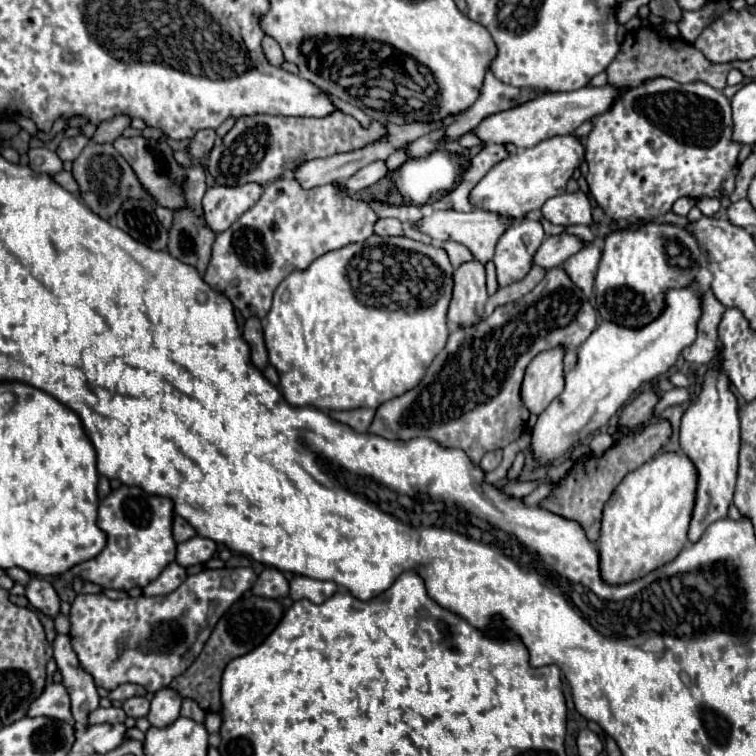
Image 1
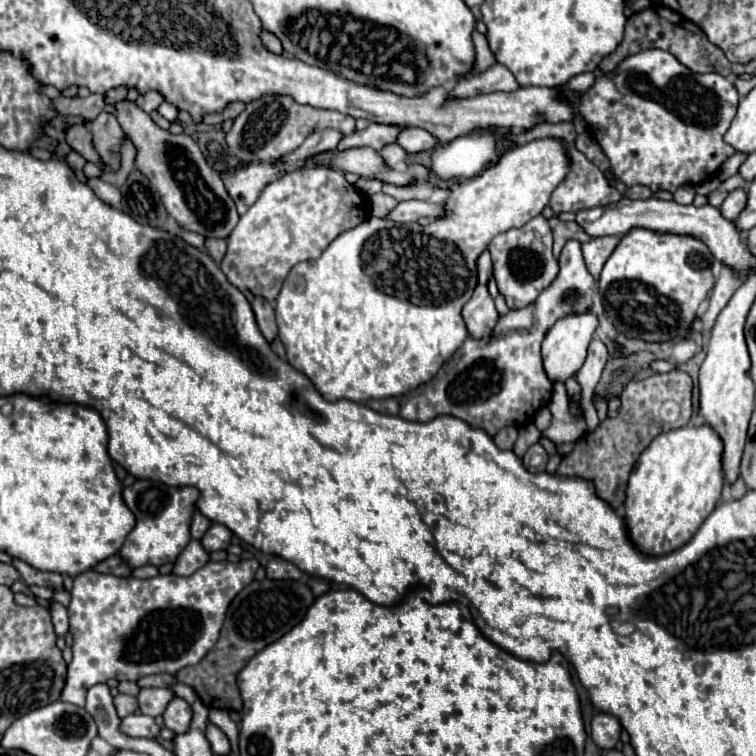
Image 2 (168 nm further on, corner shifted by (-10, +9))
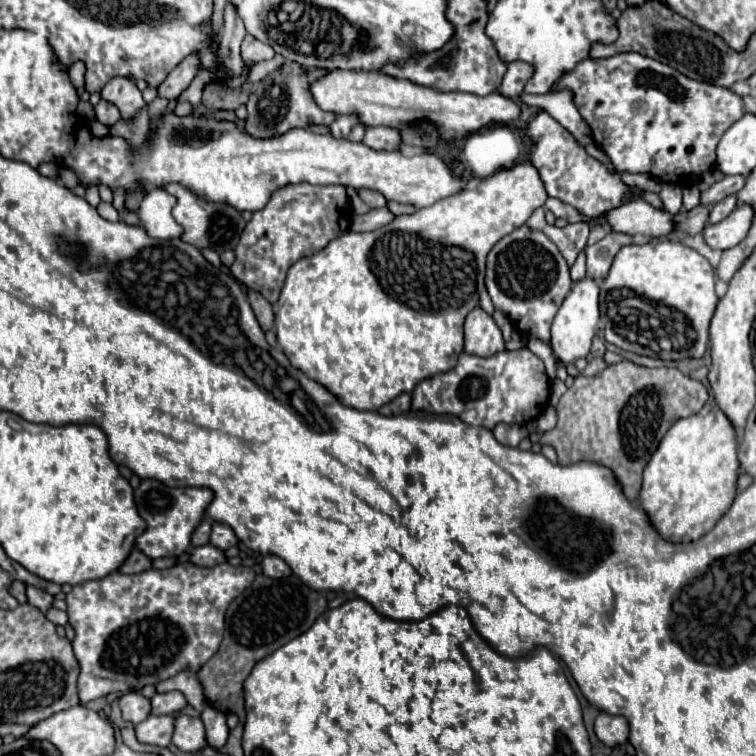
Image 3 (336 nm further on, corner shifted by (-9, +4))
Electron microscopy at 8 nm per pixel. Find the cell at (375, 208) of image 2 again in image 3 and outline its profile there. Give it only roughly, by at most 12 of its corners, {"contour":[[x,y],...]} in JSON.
{"contour":[[357,190],[369,208],[383,208],[387,204],[375,190]]}

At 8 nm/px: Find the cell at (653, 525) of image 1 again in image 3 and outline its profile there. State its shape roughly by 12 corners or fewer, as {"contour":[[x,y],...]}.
{"contour":[[719,408],[669,428],[641,506],[665,540],[707,534],[737,496]]}

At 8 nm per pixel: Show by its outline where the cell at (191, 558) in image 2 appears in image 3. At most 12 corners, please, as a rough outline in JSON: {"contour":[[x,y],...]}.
{"contour":[[211,544],[191,550],[197,566],[217,566],[227,560],[225,552]]}

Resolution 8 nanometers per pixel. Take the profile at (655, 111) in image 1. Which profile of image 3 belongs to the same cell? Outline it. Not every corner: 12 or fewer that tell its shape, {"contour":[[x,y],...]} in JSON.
{"contour":[[635,52],[553,90],[617,172],[697,184],[741,96]]}

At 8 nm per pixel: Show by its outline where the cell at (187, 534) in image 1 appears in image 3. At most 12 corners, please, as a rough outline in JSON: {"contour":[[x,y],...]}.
{"contour":[[203,520],[191,538],[191,546],[209,544],[211,524]]}

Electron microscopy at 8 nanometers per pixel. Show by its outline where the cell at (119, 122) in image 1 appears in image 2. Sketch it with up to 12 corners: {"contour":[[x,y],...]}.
{"contour":[[148,91],[136,99],[142,111],[152,113],[162,101],[162,95]]}

